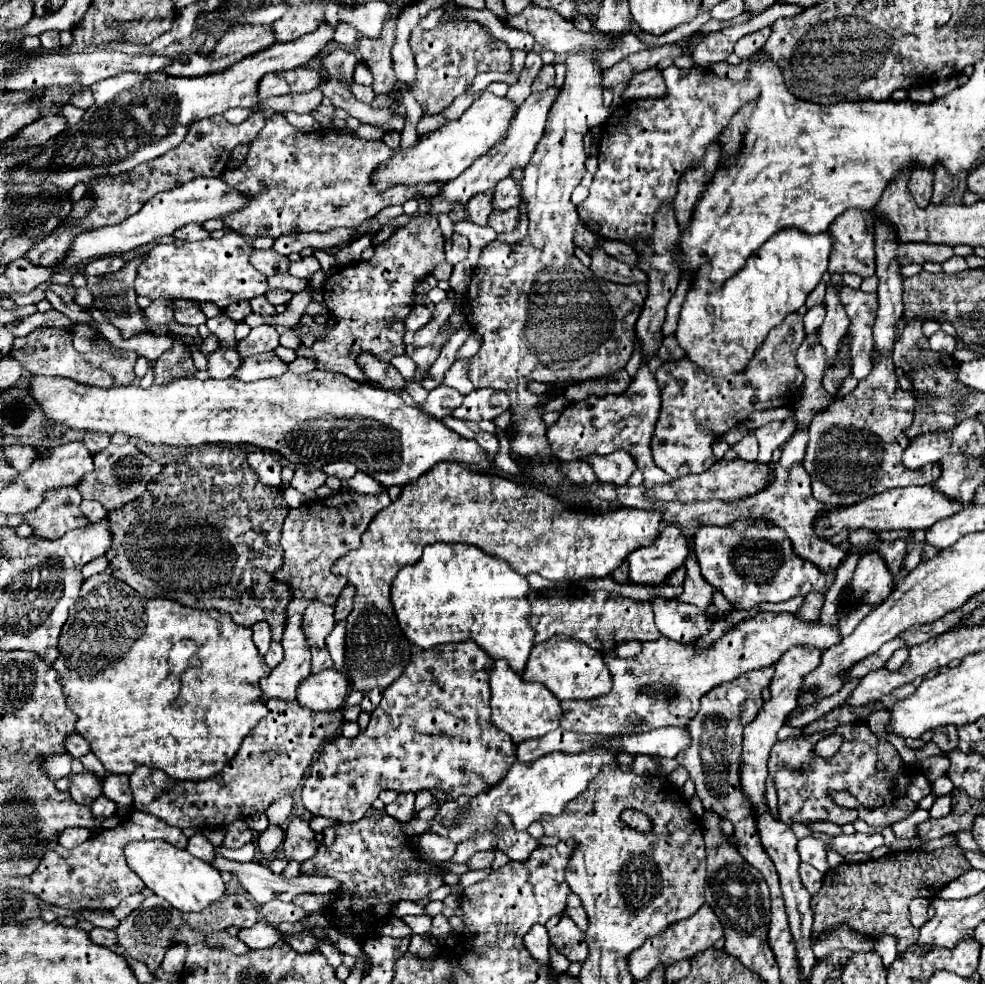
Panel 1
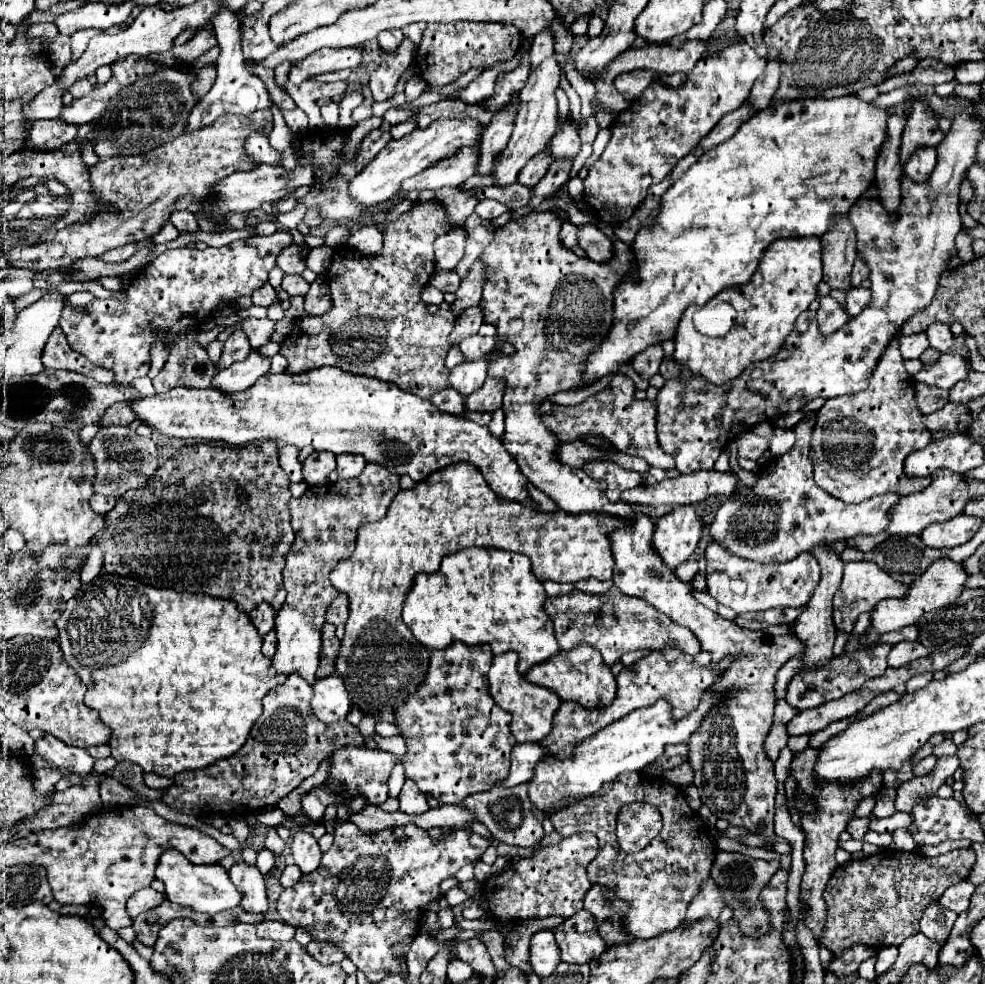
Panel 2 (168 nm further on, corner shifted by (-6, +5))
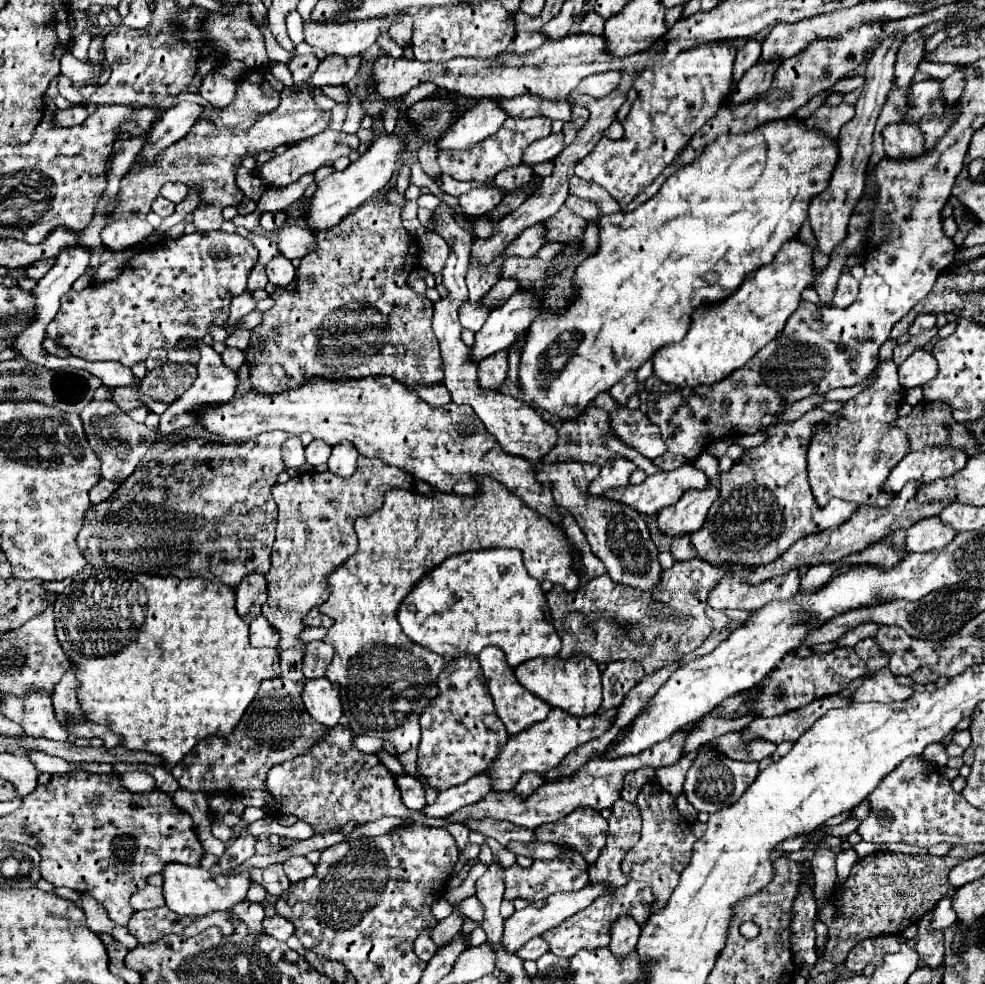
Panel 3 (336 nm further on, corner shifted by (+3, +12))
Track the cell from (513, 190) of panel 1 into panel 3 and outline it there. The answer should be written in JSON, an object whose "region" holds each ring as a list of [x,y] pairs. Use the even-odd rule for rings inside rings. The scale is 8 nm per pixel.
{"region":[[[549,134],[541,140],[535,140],[523,154],[521,162],[529,168],[535,168],[541,162],[553,160],[563,150],[563,134]]]}

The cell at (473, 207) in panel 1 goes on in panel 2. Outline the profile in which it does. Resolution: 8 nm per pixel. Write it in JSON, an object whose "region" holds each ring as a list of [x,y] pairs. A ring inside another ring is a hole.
{"region":[[[554,55],[550,59],[544,59],[538,67],[534,67],[534,71],[530,73],[530,79],[526,83],[526,87],[520,91],[518,95],[518,117],[514,121],[514,133],[506,145],[506,149],[502,151],[498,169],[492,173],[496,179],[496,185],[504,187],[516,181],[518,171],[538,153],[546,147],[546,143],[550,143],[550,139],[554,137],[556,131],[556,89],[560,83],[560,75],[562,75],[562,67],[560,63],[554,59]]]}

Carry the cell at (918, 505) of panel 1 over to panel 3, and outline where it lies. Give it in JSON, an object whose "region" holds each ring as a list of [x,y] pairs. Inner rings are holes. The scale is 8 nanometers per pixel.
{"region":[[[815,408],[795,422],[779,422],[767,428],[769,438],[765,444],[745,450],[729,472],[719,474],[719,498],[709,508],[705,524],[691,534],[701,560],[709,564],[739,562],[763,566],[781,556],[799,538],[839,528],[859,510],[859,504],[845,500],[829,500],[829,504],[819,506],[807,480],[805,454],[811,430],[829,416]]]}

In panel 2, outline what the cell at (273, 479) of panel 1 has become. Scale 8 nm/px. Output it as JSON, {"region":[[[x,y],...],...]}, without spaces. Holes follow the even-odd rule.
{"region":[[[285,445],[280,449],[280,455],[278,455],[280,467],[288,473],[290,481],[294,481],[294,483],[302,481],[302,463],[298,461],[298,453],[300,453],[298,447]]]}

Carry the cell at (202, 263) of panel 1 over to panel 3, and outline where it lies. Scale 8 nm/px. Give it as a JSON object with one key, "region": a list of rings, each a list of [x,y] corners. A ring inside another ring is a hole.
{"region":[[[215,230],[215,232],[205,232],[205,234],[201,234],[201,232],[185,234],[185,236],[179,238],[179,240],[169,240],[169,238],[165,238],[165,240],[161,240],[161,242],[155,244],[155,246],[149,246],[149,248],[145,248],[145,250],[141,250],[141,252],[135,252],[135,254],[127,260],[127,264],[123,266],[123,272],[121,272],[121,276],[119,276],[117,280],[91,282],[91,284],[89,284],[85,290],[81,290],[81,292],[71,290],[69,294],[65,294],[65,296],[61,298],[61,308],[59,308],[59,312],[57,312],[55,320],[53,320],[53,324],[49,324],[49,328],[47,328],[47,336],[53,338],[53,340],[55,340],[57,344],[61,344],[63,348],[67,348],[73,356],[79,356],[79,358],[83,358],[83,360],[89,360],[89,362],[105,362],[105,360],[109,360],[109,362],[121,362],[123,366],[129,366],[129,368],[131,368],[133,364],[147,360],[147,354],[149,354],[153,348],[171,350],[171,348],[173,348],[179,340],[183,340],[183,338],[201,340],[201,338],[207,334],[207,326],[211,326],[211,324],[223,326],[225,316],[229,314],[229,302],[231,302],[231,298],[235,298],[235,296],[239,296],[239,294],[243,294],[243,292],[247,290],[247,278],[249,278],[249,272],[253,270],[255,264],[257,264],[257,248],[253,246],[253,242],[249,242],[247,238],[243,238],[243,236],[237,234],[237,232],[227,234],[227,232],[223,232],[223,230]]]}

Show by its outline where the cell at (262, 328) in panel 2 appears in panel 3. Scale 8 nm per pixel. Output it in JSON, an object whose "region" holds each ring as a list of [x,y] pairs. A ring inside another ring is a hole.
{"region":[[[245,292],[245,294],[233,298],[233,300],[231,300],[231,312],[229,312],[229,318],[227,318],[227,322],[223,324],[223,328],[227,330],[227,334],[235,332],[237,326],[239,326],[239,322],[241,322],[241,318],[247,316],[247,314],[251,314],[251,312],[255,310],[255,306],[257,306],[257,302],[251,298],[249,292]]]}

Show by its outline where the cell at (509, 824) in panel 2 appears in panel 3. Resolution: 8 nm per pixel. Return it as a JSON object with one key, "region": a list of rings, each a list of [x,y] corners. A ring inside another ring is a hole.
{"region":[[[525,772],[525,776],[521,776],[521,780],[513,788],[513,792],[519,792],[519,796],[523,800],[527,800],[527,796],[533,793],[533,788],[539,788],[543,782],[545,782],[543,776],[537,776],[533,772]]]}

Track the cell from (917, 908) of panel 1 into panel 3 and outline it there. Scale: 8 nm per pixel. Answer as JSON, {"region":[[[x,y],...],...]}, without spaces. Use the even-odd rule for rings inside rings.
{"region":[[[931,912],[925,914],[917,922],[917,934],[915,934],[917,946],[915,946],[915,950],[925,964],[935,968],[943,962],[945,934],[943,934],[943,930],[931,930],[931,924],[933,924],[933,914]]]}

